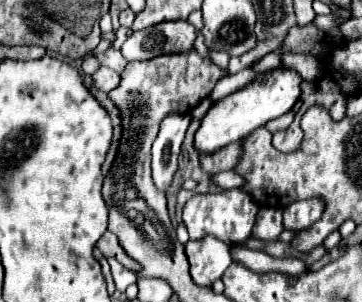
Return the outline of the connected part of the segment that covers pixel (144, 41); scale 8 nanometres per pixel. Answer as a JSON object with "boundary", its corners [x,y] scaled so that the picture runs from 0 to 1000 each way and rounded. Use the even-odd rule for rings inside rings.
{"boundary":[[[514,66],[448,73],[354,119],[337,146],[337,185],[348,199],[414,199],[448,179],[519,172],[536,159],[541,119],[541,93]]]}

